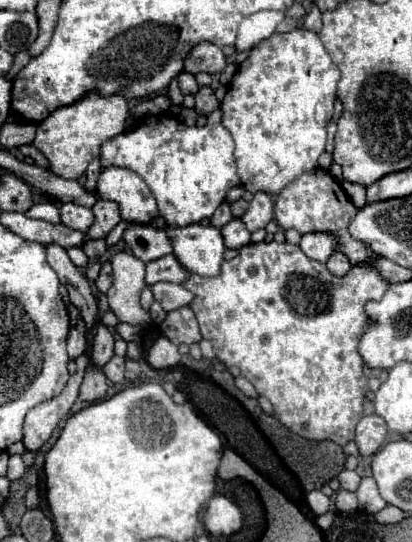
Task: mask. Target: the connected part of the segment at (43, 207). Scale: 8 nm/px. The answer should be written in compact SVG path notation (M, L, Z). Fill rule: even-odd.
M34 203L24 215L30 219L44 219L50 223L60 223L60 211L52 203Z

